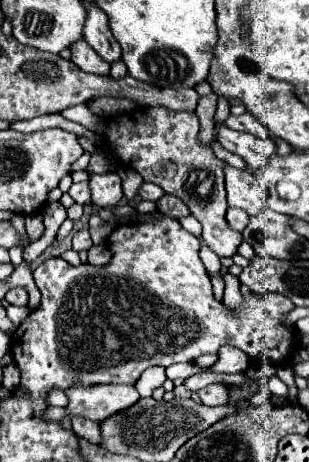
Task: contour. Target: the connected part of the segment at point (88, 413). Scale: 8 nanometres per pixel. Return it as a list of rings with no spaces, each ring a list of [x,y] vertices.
[[[89,385],[69,387],[65,393],[69,399],[67,408],[49,406],[43,415],[47,421],[60,421],[67,415],[81,415],[91,421],[103,421],[105,417],[137,403],[139,393],[133,385]]]

